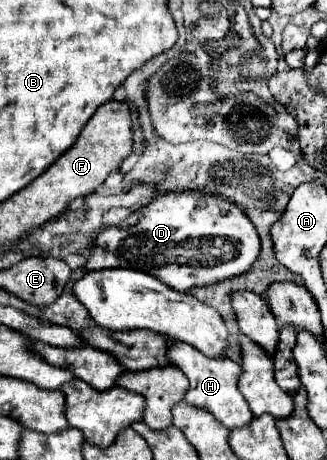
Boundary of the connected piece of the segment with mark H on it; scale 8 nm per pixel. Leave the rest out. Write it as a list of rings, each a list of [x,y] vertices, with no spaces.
[[[167,341],[171,351],[167,355],[171,355],[171,365],[179,367],[185,377],[189,379],[189,391],[185,395],[185,401],[197,407],[205,407],[209,409],[227,429],[235,429],[235,427],[243,427],[251,421],[251,409],[247,407],[247,401],[243,399],[243,395],[239,393],[237,387],[237,379],[239,379],[239,365],[227,357],[207,357],[201,351],[195,351],[195,347],[187,345],[187,343],[175,343],[175,341]]]

